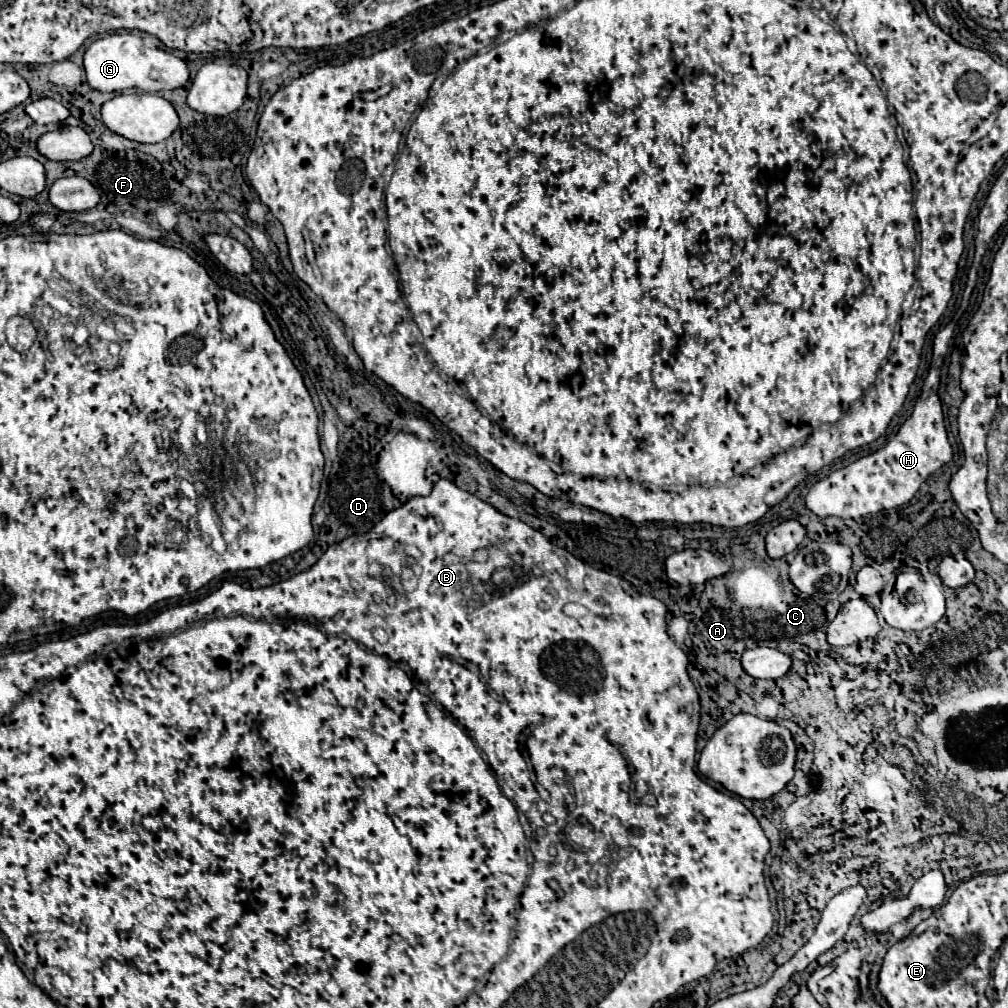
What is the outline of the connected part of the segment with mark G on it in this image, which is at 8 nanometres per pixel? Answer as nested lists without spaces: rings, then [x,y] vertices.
[[[131,32],[127,34],[107,34],[97,38],[83,56],[83,68],[87,84],[99,92],[121,92],[129,88],[139,88],[143,92],[175,90],[189,80],[189,70],[185,60],[159,48],[147,48],[143,40]]]

